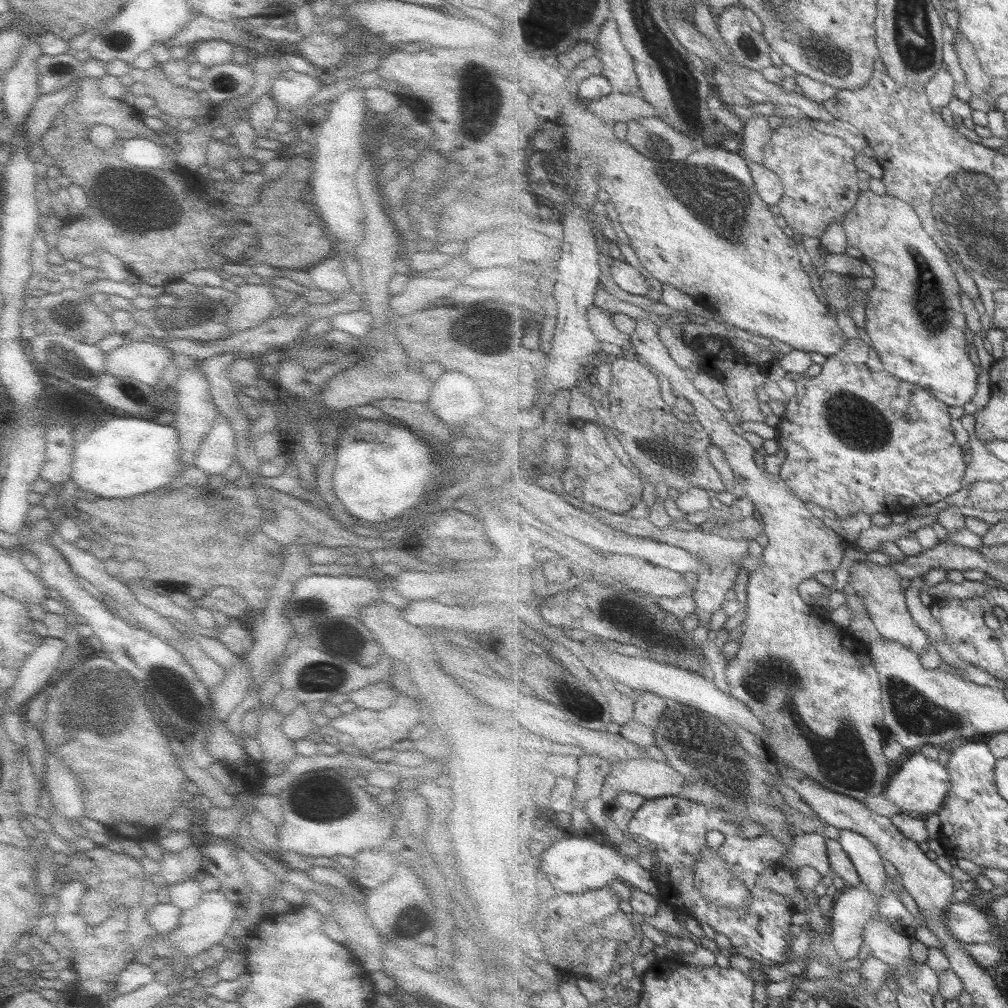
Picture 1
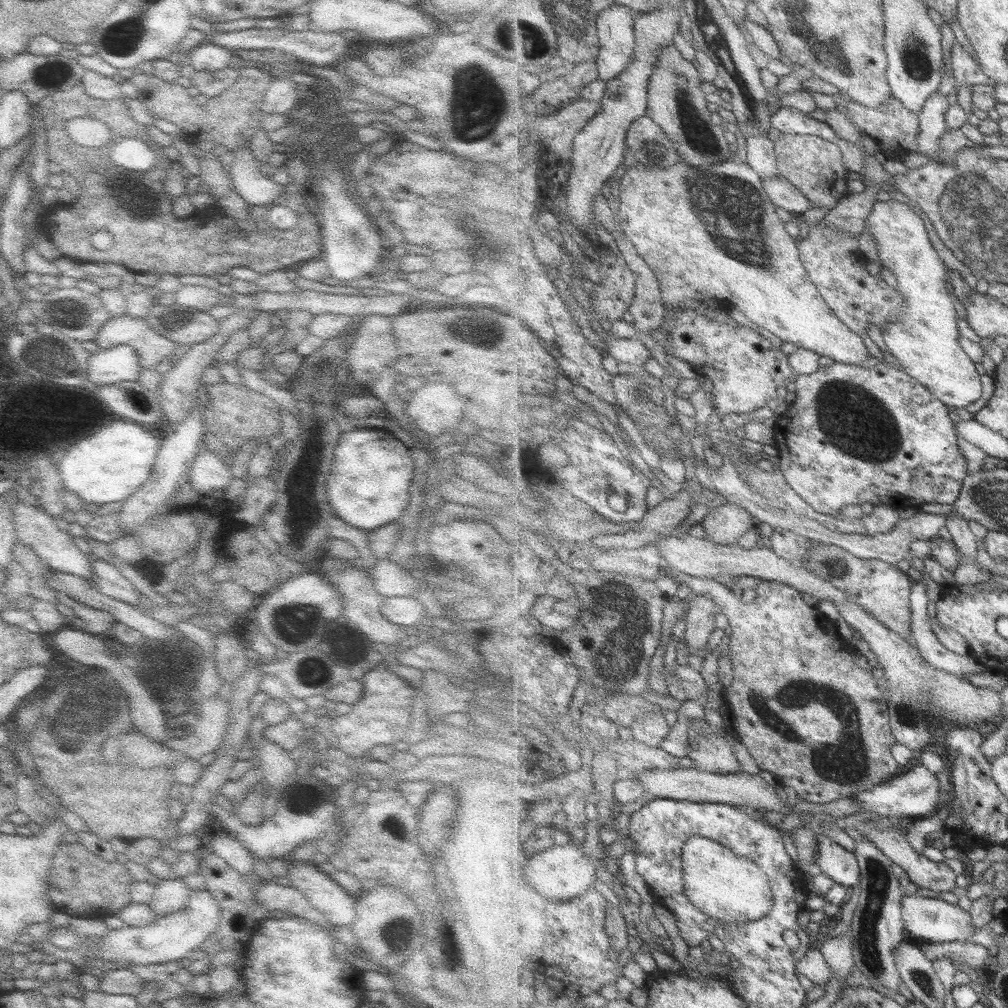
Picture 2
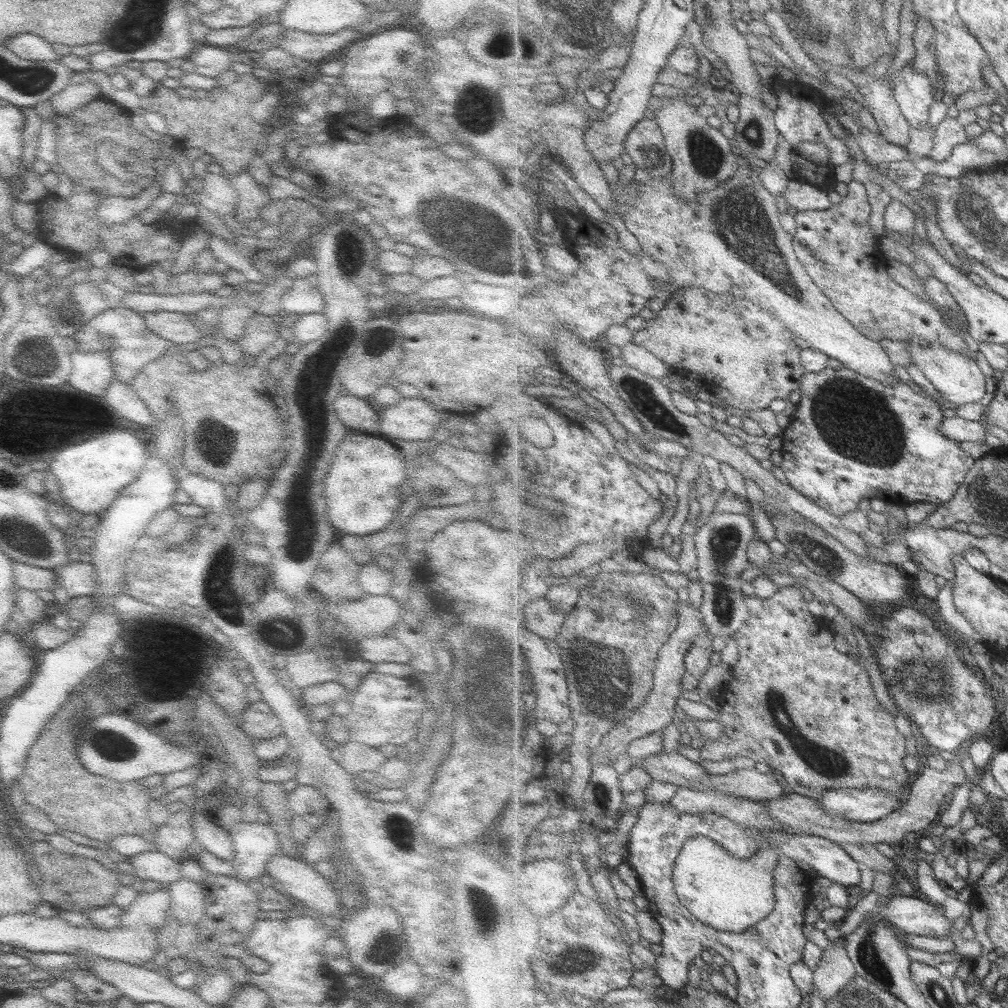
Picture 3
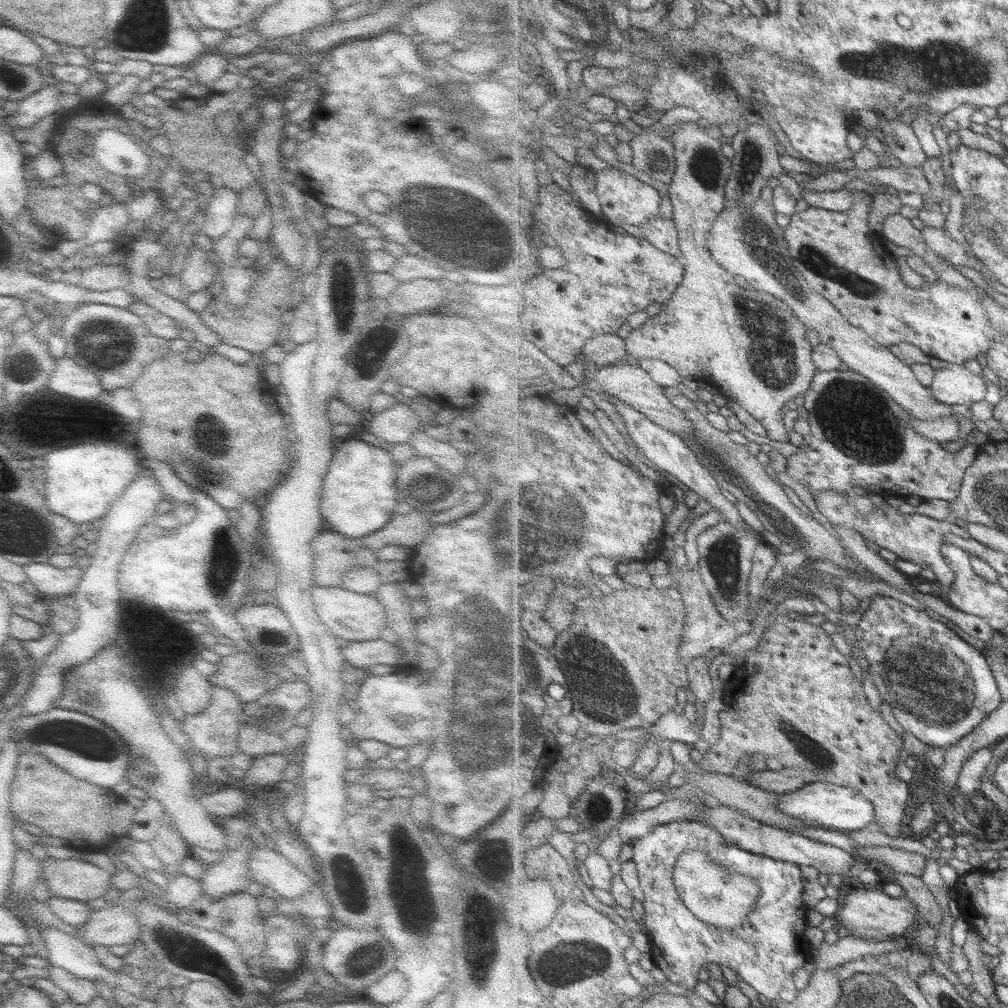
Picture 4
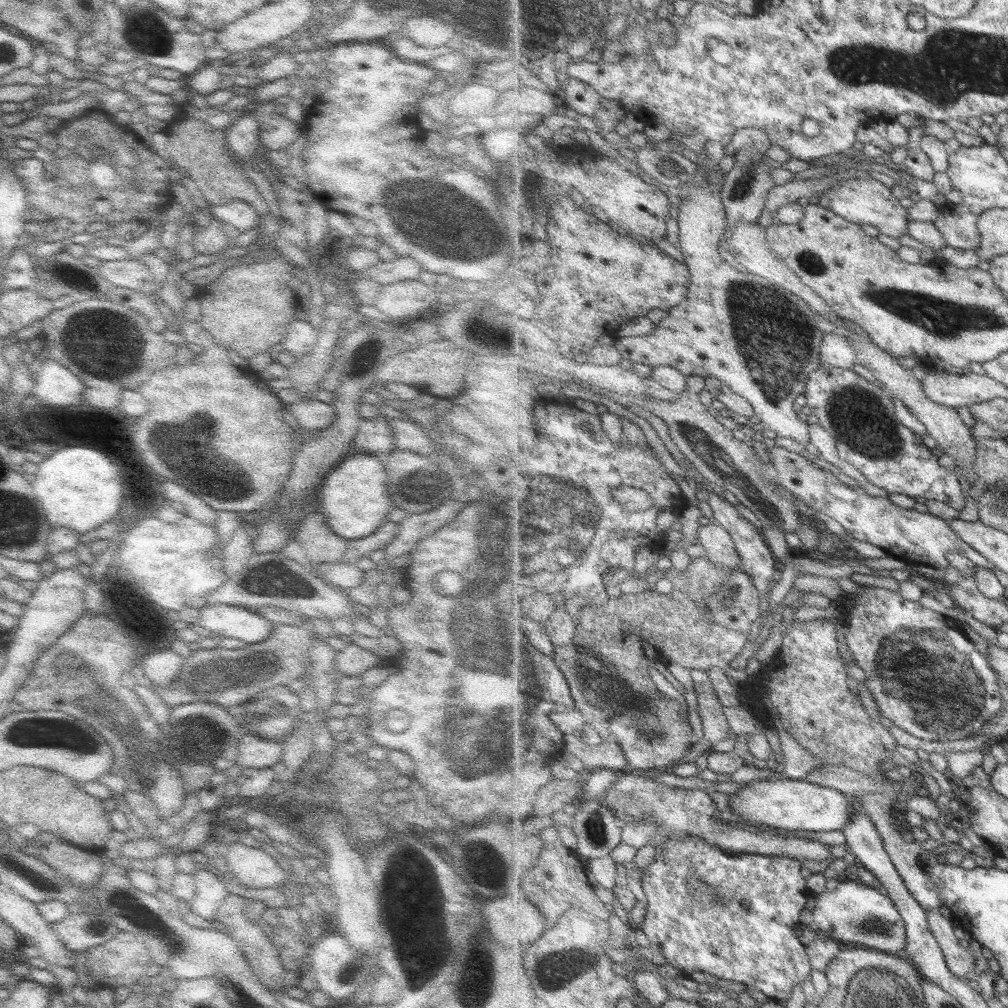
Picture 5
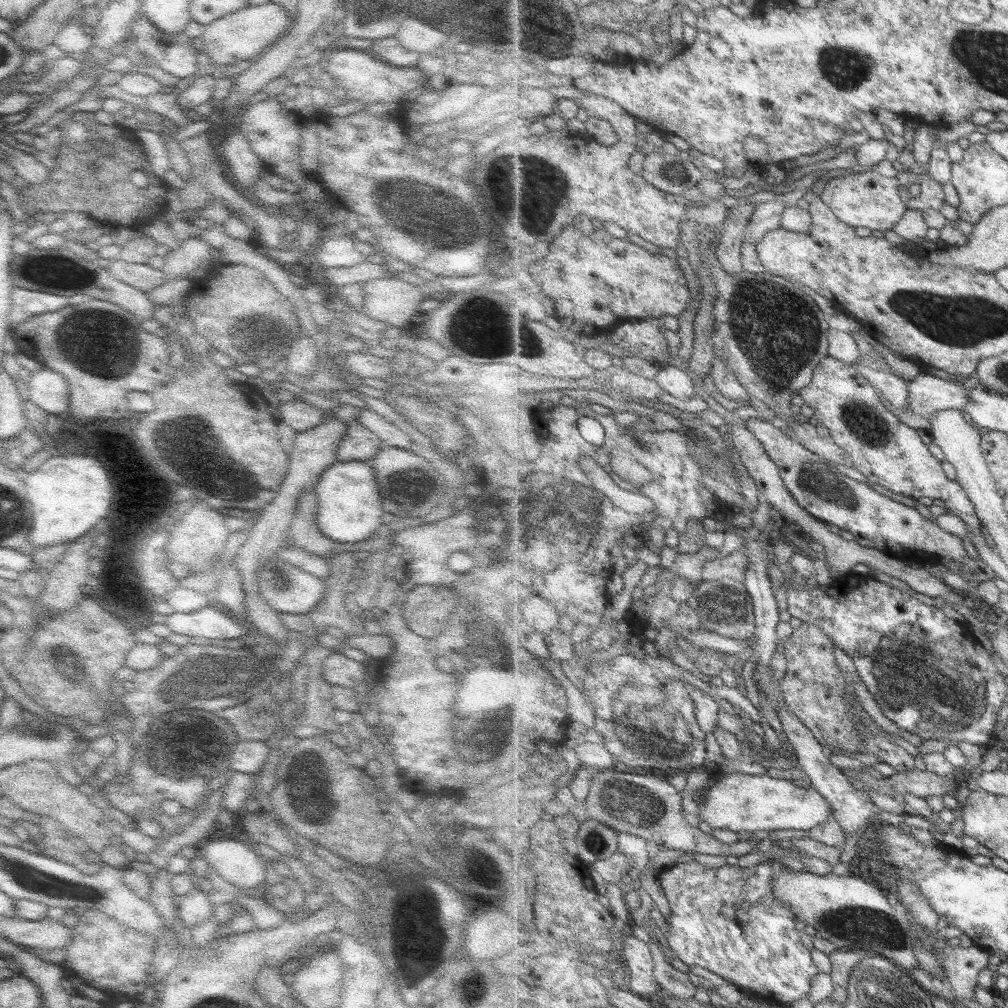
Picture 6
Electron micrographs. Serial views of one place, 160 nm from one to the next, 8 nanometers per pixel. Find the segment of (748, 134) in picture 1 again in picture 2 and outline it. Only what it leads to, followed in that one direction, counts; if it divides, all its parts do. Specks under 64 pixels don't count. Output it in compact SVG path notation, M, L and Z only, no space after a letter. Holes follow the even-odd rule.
M752 134L746 138L747 162L764 180L781 175L775 152L776 144L766 134Z

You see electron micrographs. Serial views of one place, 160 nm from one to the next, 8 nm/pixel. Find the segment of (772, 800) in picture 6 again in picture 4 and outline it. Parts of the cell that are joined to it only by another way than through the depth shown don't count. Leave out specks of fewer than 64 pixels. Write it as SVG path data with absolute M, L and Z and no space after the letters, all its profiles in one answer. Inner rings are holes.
M815 781L796 791L778 794L778 798L778 807L787 816L802 820L810 826L818 826L819 829L832 829L840 833L861 830L871 827L876 820L876 807L863 794L859 794L852 787L839 786L827 781Z

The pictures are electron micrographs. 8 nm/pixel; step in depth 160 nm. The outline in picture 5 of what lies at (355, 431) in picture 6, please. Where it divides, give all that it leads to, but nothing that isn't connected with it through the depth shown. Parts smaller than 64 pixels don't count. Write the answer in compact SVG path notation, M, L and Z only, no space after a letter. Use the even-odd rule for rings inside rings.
M379 414L370 420L363 419L363 422L359 424L349 453L371 454L385 458L394 448L393 431L389 427L389 418Z

